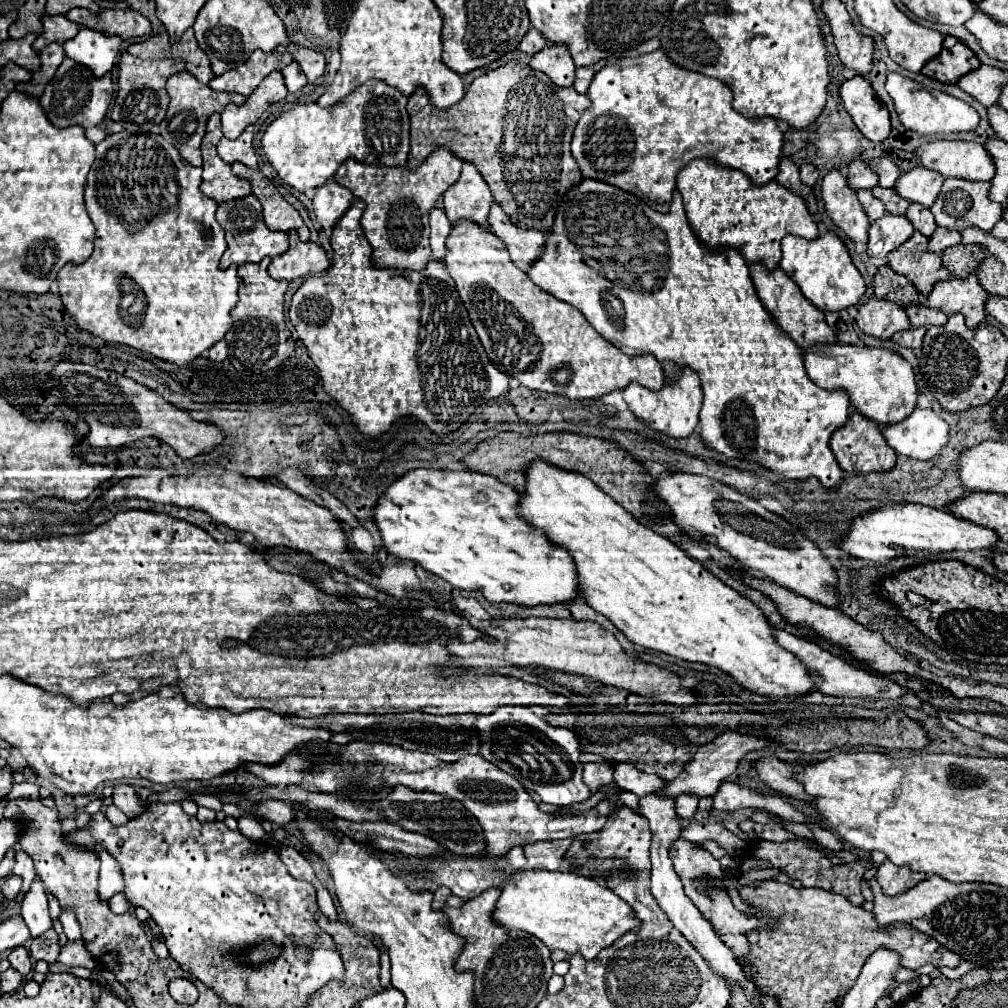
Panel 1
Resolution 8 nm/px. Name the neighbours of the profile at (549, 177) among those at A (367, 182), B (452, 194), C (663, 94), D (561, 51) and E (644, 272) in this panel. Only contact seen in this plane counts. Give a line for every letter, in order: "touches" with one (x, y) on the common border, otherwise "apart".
A: touches (433, 152)
B: touches (482, 178)
C: touches (572, 137)
D: touches (548, 77)
E: touches (560, 203)

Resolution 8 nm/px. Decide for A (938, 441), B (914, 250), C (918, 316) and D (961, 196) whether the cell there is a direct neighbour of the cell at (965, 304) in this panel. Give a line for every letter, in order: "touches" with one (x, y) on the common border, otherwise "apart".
A: apart
B: touches (934, 285)
C: touches (936, 308)
D: apart

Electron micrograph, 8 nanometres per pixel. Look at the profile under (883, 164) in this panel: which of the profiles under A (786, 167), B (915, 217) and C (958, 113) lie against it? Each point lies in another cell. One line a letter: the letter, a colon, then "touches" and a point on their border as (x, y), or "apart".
A: apart
B: apart
C: apart

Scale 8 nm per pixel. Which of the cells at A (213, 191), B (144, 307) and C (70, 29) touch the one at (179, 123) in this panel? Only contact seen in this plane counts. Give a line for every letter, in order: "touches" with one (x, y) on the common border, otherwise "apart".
A: touches (204, 135)
B: touches (178, 151)
C: apart

